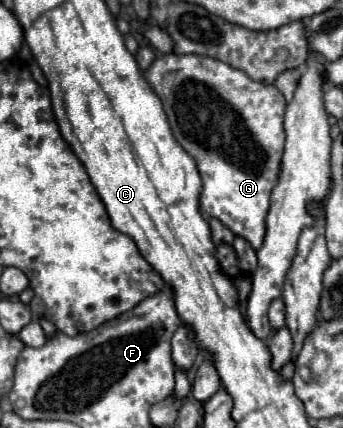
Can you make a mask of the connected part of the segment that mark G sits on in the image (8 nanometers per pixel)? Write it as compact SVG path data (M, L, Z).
M197 54L159 56L151 64L151 68L143 72L143 76L153 88L153 92L161 98L173 136L197 164L197 170L203 180L203 190L199 196L203 216L221 220L223 226L227 226L235 236L243 236L257 250L265 236L269 196L273 186L277 184L279 162L285 146L283 112L287 102L283 94L275 86L265 86L261 82L251 80L245 72L231 68L229 64Z

